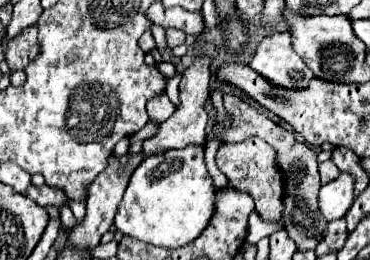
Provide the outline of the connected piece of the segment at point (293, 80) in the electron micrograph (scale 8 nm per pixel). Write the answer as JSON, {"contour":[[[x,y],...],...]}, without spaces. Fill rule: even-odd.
{"contour":[[[274,32],[266,36],[250,62],[250,68],[254,68],[270,84],[290,90],[308,88],[314,78],[304,60],[292,50],[290,32]]]}

